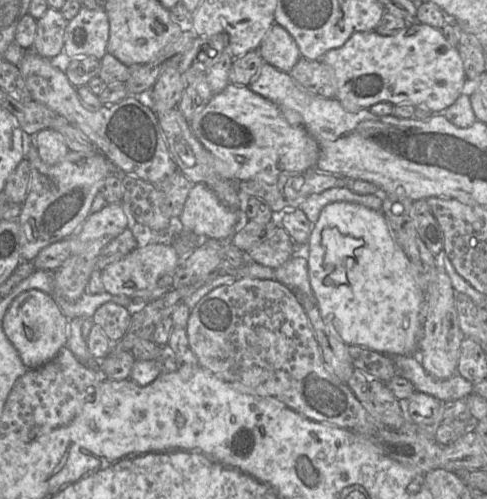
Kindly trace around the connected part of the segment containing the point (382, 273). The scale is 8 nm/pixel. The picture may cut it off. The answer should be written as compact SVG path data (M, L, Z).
M342 201L326 205L312 226L307 254L310 286L320 315L333 334L348 346L361 346L387 355L418 355L424 292L417 284L407 256L390 235L381 211Z

